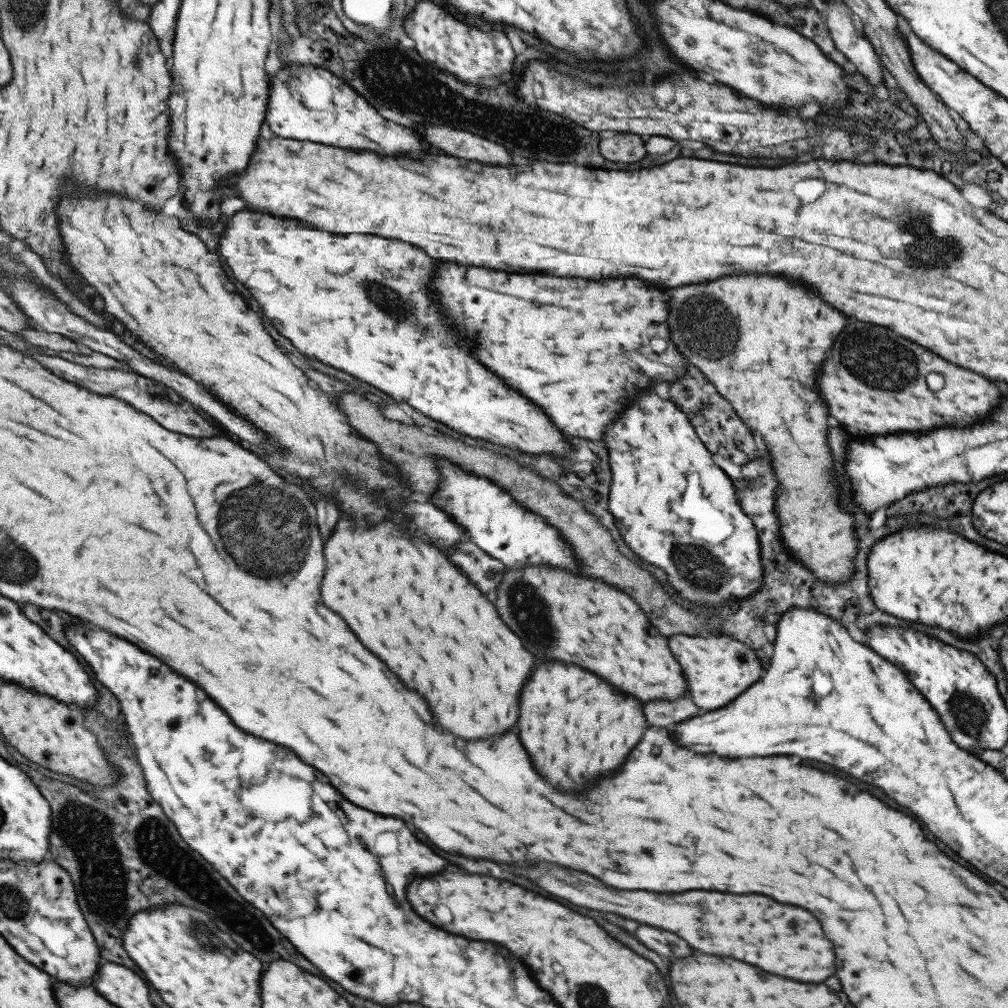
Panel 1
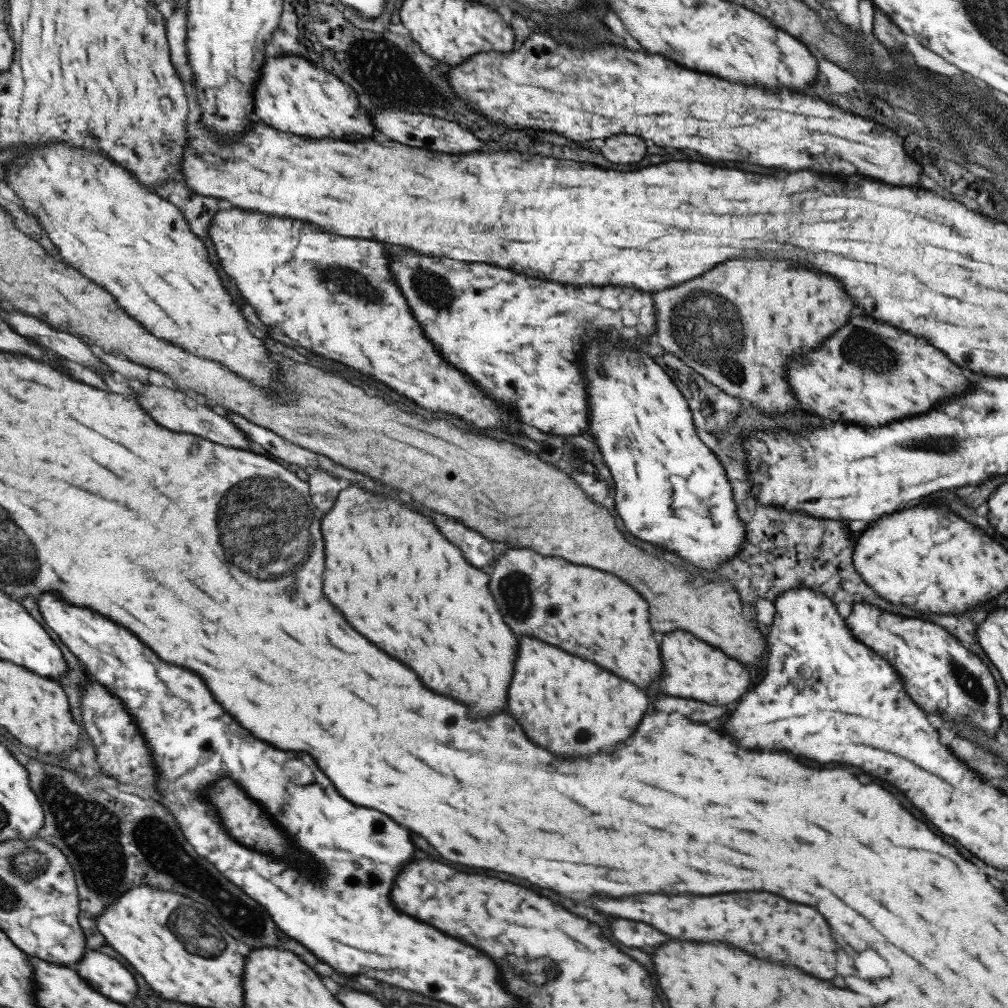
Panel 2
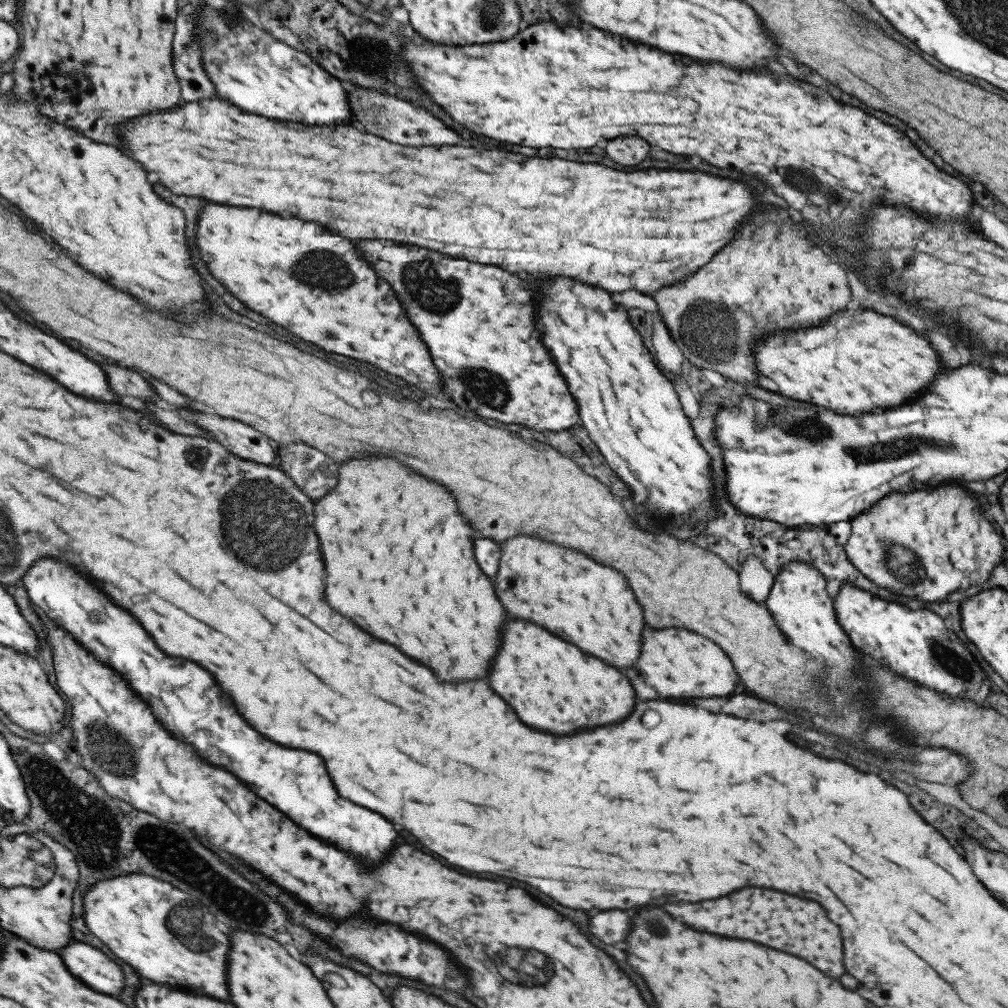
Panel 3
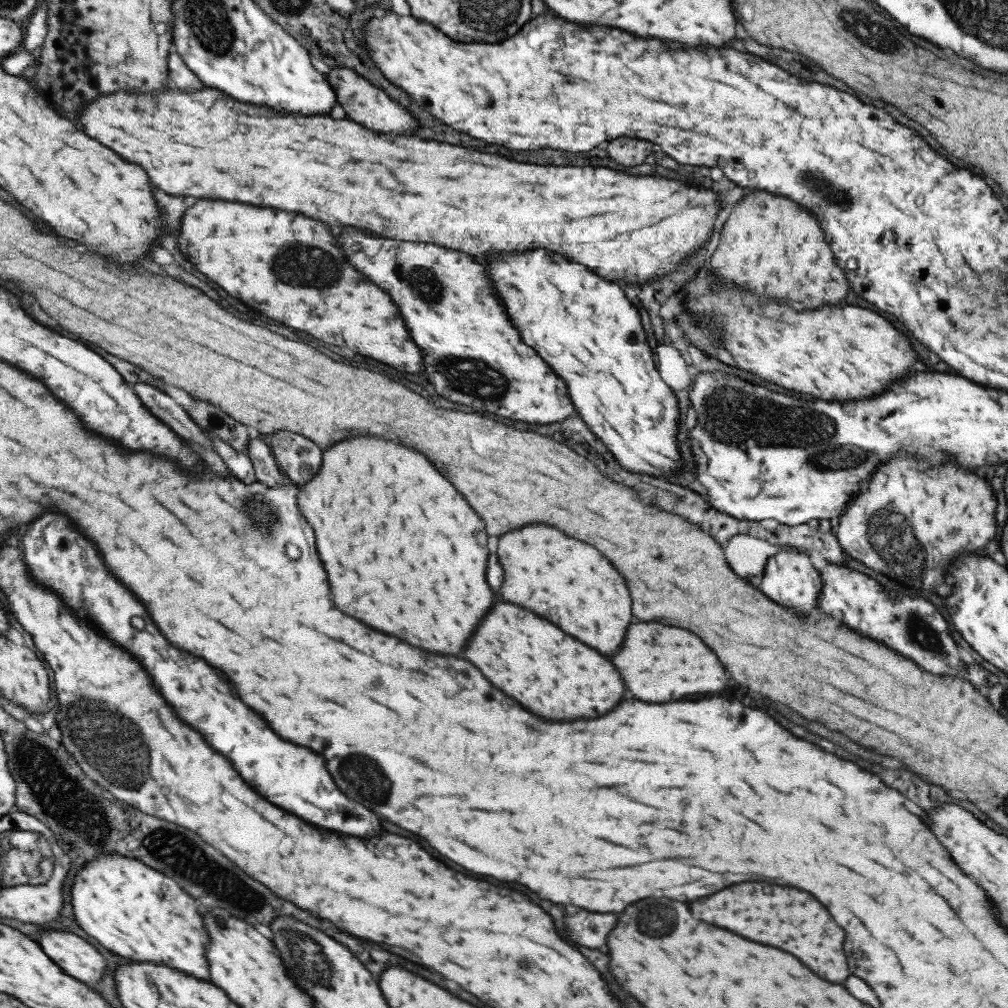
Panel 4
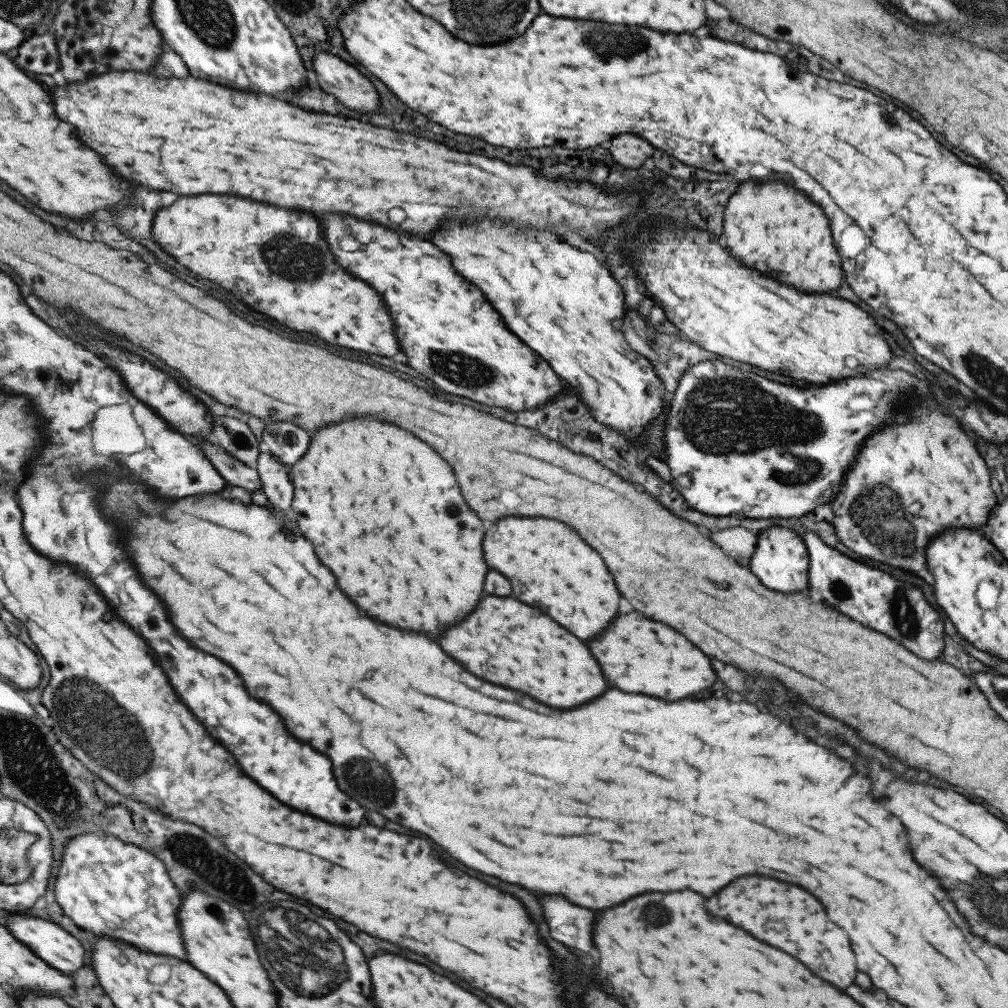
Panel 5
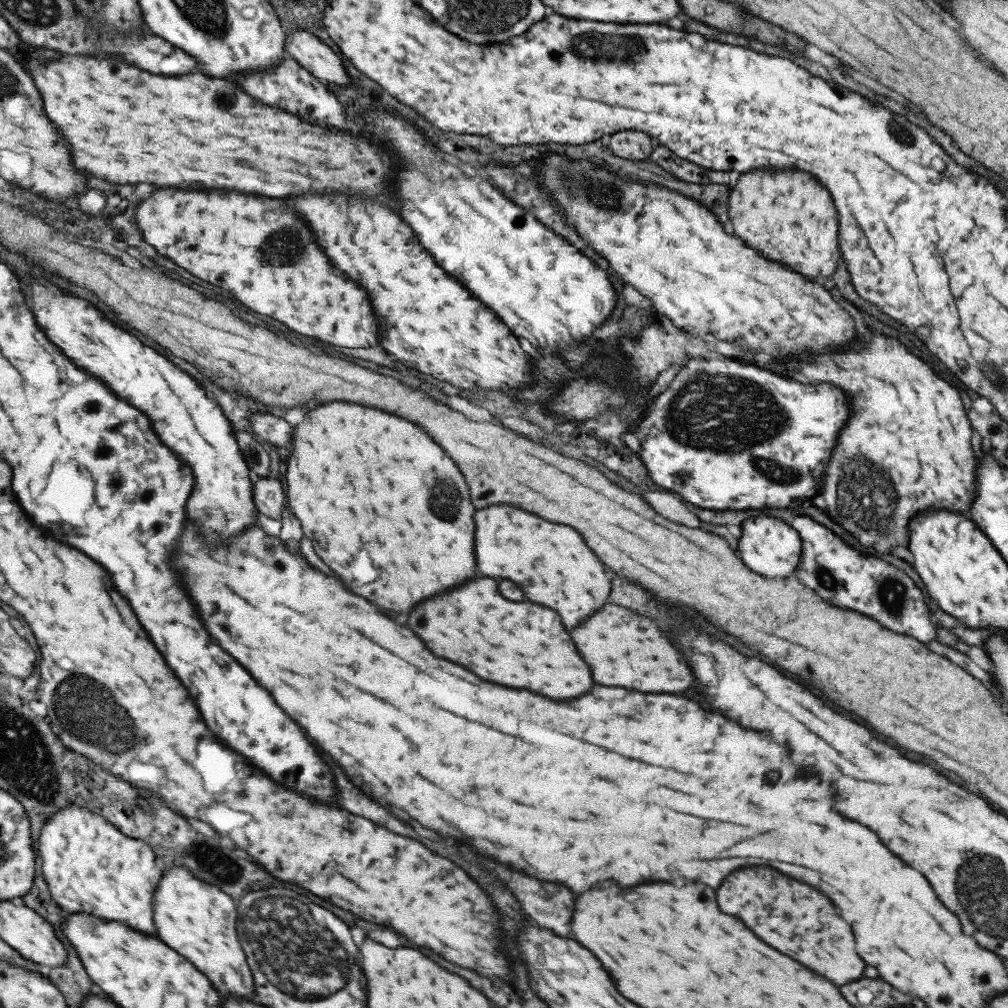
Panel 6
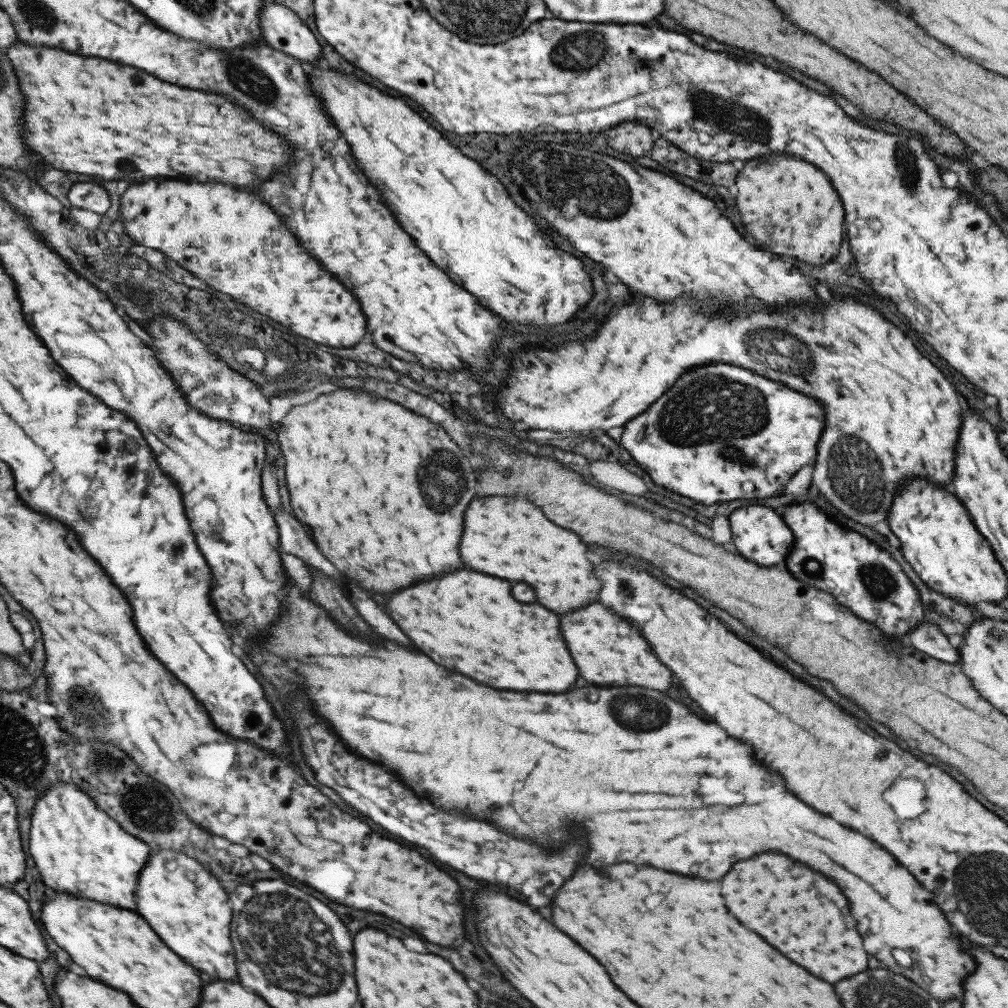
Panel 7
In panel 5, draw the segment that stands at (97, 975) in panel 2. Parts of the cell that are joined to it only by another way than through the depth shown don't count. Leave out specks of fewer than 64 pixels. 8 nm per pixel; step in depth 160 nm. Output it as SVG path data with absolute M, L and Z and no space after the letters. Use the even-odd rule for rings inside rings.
M16 913L9 917L4 925L18 938L22 940L29 948L32 948L47 964L58 968L66 975L74 974L86 964L85 956L87 950L83 942L76 936L73 936L66 928L59 926L49 920L43 920L35 916L24 913Z

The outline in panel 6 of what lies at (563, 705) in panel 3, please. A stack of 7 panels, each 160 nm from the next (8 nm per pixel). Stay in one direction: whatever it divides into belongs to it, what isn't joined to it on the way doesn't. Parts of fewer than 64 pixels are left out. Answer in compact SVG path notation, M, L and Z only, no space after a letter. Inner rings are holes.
M492 578L471 580L463 584L463 588L455 588L451 592L445 592L443 596L435 596L435 600L427 600L423 608L415 608L415 612L411 612L405 624L409 628L415 628L415 632L419 632L419 636L423 636L423 640L431 644L431 652L435 652L435 656L443 656L445 660L451 660L455 664L473 666L467 670L487 682L503 684L509 688L525 688L553 700L581 696L593 686L591 672L577 654L557 614L529 602L509 602L501 598L501 594L497 592L497 580Z

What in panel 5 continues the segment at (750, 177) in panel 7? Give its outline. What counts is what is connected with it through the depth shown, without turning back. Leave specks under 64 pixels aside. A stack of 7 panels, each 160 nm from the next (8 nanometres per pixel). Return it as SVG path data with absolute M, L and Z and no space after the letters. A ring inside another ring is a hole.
M745 182L730 196L723 212L723 232L718 236L727 252L747 269L756 270L781 284L792 286L801 292L833 294L842 283L840 256L832 244L827 218L821 208L809 202L801 192L795 192L783 184L757 184Z

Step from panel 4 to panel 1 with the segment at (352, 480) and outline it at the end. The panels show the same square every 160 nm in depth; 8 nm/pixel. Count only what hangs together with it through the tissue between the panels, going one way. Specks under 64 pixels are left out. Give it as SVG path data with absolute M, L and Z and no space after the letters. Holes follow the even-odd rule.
M345 514L339 520L333 538L327 542L327 564L329 564L329 570L327 570L327 576L323 582L323 600L327 600L327 604L331 604L331 608L335 608L335 612L339 612L347 620L347 624L351 624L351 628L355 628L355 634L359 636L359 640L363 640L363 644L367 644L367 648L371 648L371 652L375 652L381 660L387 660L387 668L391 668L391 672L395 672L395 676L399 676L399 680L403 680L403 684L407 684L407 688L419 692L419 696L423 696L423 700L427 700L427 708L431 708L437 728L447 730L463 740L477 740L477 738L489 738L495 734L499 736L515 724L519 694L535 664L533 656L521 646L519 638L515 634L511 634L507 630L507 626L499 620L493 604L487 602L479 594L479 590L475 590L475 586L469 584L467 578L457 568L453 568L449 564L449 560L445 560L445 556L437 548L421 542L419 538L413 538L409 532L401 532L391 522L383 522L377 528L361 528L361 526L355 526L349 520L349 516Z

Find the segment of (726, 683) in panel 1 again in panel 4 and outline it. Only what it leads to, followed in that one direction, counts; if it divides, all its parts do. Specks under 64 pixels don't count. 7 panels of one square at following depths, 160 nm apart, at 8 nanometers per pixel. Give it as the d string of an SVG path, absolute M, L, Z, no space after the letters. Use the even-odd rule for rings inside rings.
M639 622L629 624L623 646L611 658L613 666L623 678L623 684L633 698L643 702L667 702L697 692L723 690L723 666L715 654L701 640L681 628L669 628L663 624Z

